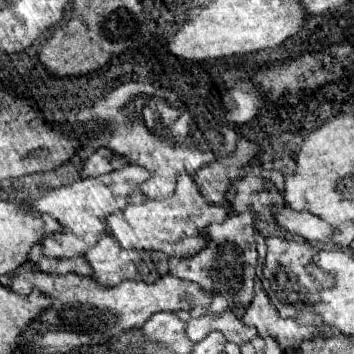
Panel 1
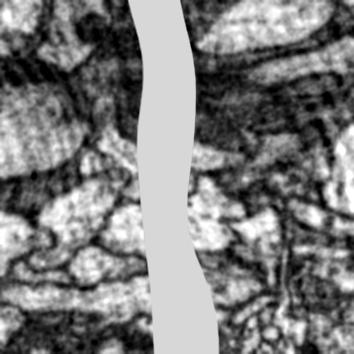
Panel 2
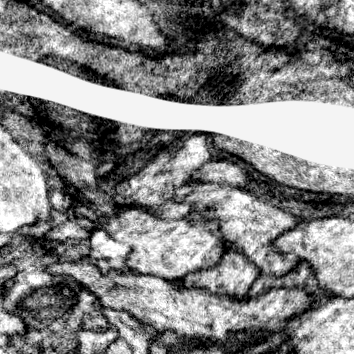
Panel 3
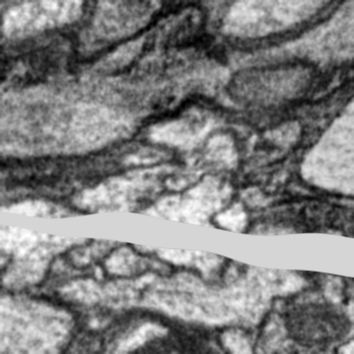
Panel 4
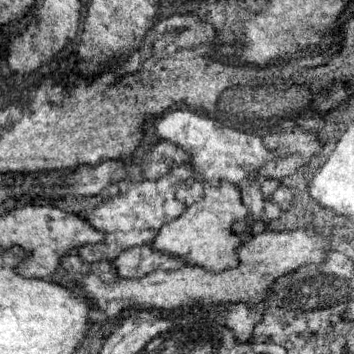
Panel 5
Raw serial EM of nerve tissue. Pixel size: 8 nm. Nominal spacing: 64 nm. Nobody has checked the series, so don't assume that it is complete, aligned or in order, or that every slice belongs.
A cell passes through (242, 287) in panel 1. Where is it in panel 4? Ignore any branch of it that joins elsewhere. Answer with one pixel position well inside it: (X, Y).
(233, 222)

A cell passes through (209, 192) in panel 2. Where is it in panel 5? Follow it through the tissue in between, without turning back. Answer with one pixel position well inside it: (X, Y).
(202, 235)

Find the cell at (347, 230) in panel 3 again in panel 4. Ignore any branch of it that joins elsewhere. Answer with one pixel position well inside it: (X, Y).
(30, 238)

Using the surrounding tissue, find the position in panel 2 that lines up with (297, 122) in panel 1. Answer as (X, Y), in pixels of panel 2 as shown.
(325, 109)

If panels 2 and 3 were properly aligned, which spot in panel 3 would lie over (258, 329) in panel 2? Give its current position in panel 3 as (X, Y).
(139, 343)

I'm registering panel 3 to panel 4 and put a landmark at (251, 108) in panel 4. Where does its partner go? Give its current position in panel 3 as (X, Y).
(101, 144)

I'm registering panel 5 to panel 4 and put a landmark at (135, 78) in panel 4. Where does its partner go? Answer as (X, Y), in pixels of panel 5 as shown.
(126, 79)

